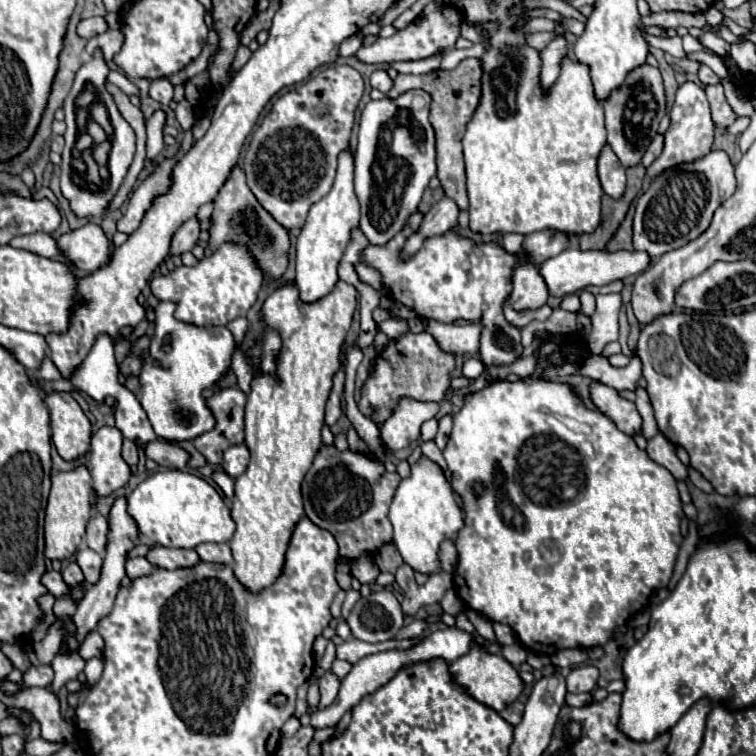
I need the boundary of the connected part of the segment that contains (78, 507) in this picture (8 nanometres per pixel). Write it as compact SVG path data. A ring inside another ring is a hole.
M77 467L67 473L51 473L51 493L45 511L45 557L57 561L69 561L79 549L81 537L85 537L85 527L91 515L91 473L87 467Z

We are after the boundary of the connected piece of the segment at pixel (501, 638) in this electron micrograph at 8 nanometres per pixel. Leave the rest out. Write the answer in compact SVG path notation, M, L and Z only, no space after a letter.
M493 625L493 629L495 629L497 641L499 641L501 647L507 647L507 645L515 643L515 633L507 625Z

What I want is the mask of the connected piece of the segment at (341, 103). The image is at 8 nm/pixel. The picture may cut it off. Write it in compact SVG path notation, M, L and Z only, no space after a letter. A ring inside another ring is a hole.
M331 65L317 71L301 87L281 95L253 131L243 159L247 185L285 229L301 229L311 205L333 187L337 157L349 149L355 109L361 97L363 77L359 71L349 65Z

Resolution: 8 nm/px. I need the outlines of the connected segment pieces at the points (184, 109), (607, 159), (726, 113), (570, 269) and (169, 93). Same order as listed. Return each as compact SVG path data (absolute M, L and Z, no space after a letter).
M187 101L177 103L175 115L177 115L177 121L179 121L183 131L189 131L195 125L195 113L193 113L193 105L191 103L187 103Z
M609 145L603 147L601 155L599 155L599 179L601 179L601 187L603 191L613 197L613 199L621 199L625 193L625 167L617 161L615 153L609 149Z
M707 85L705 93L707 93L707 99L711 103L711 117L713 117L715 125L729 127L737 119L737 115L729 107L729 103L723 95L723 87L721 85Z
M567 247L557 257L551 257L549 261L545 261L539 267L539 273L541 273L543 281L547 283L549 295L563 299L567 295L583 291L589 285L601 287L601 285L607 285L615 279L625 279L627 275L637 275L649 265L649 261L651 261L651 257L647 253L641 253L641 251L609 253L609 251L581 251L575 247Z
M157 79L151 83L151 97L161 105L169 105L173 99L173 85L167 79Z

